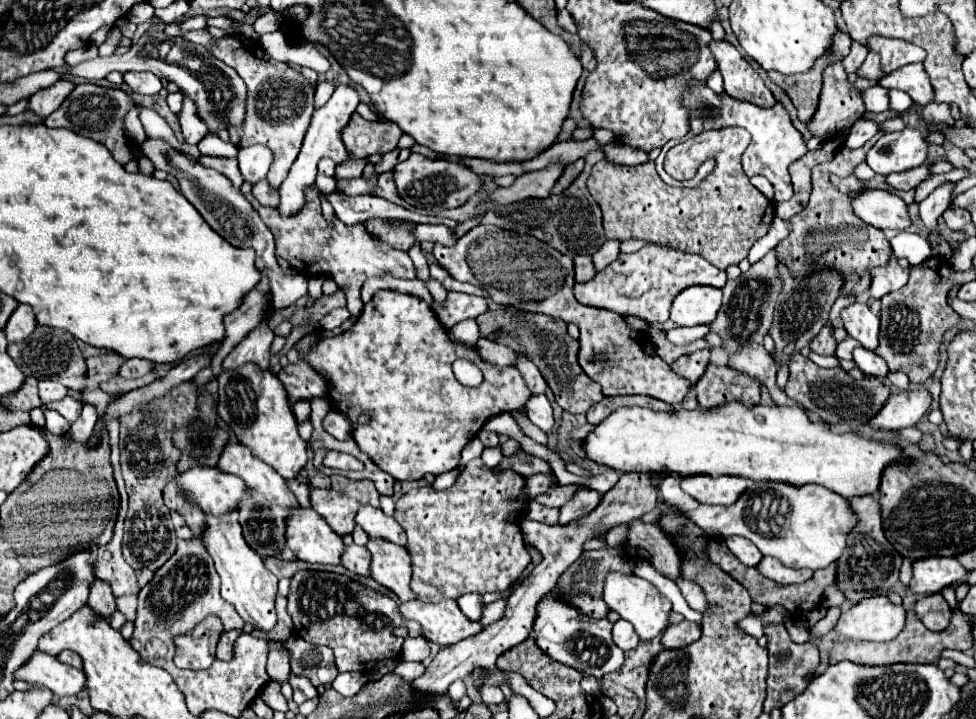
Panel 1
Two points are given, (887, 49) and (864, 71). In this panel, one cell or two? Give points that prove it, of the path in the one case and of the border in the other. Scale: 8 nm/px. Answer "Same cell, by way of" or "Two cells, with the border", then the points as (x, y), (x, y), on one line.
Two cells, with the border (868, 49), (874, 50), (881, 57), (881, 64), (883, 70), (887, 74)

